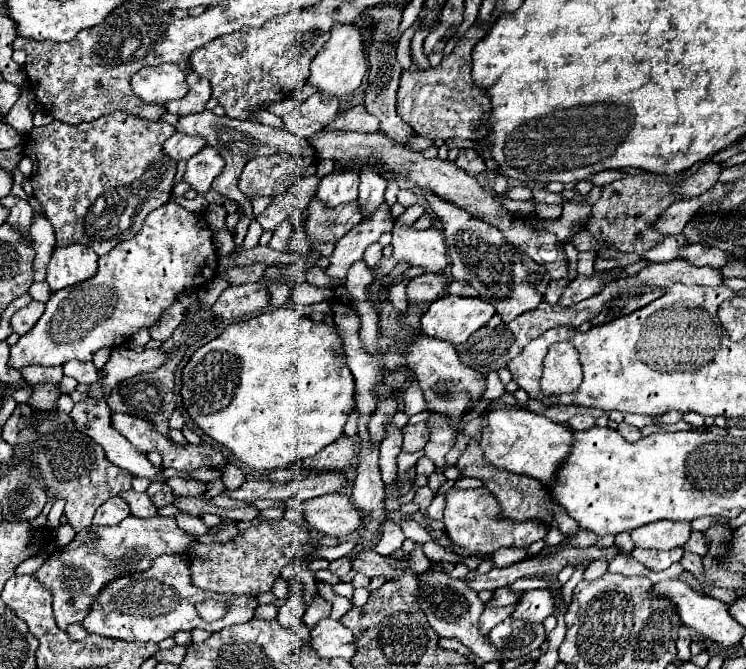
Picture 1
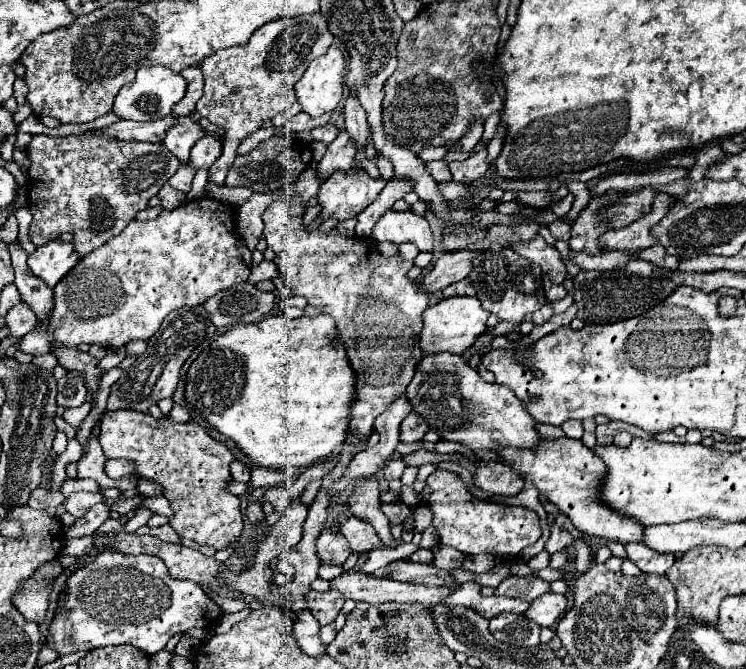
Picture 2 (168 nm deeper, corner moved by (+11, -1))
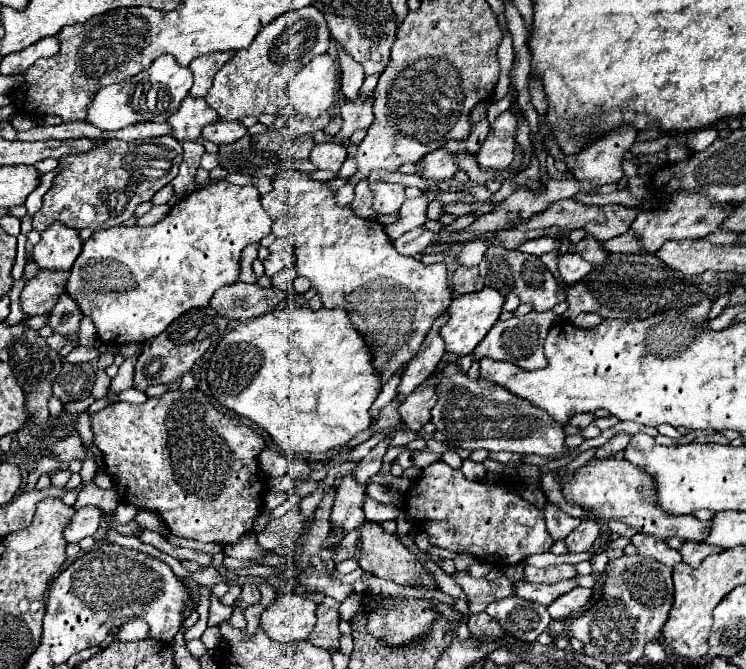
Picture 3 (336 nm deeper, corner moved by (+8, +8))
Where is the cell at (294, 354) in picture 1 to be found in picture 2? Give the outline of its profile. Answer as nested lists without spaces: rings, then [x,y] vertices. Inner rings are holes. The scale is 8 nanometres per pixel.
[[[319,315],[319,317],[299,317],[299,319],[289,319],[289,317],[265,317],[257,323],[251,325],[235,325],[231,329],[227,329],[223,335],[219,335],[205,351],[199,353],[199,357],[191,363],[189,371],[187,371],[187,385],[185,385],[185,401],[187,405],[201,415],[215,431],[219,431],[221,435],[229,437],[235,441],[235,445],[243,451],[243,455],[259,467],[269,467],[269,469],[283,469],[283,467],[303,467],[303,465],[313,465],[317,461],[327,459],[329,455],[333,455],[341,443],[345,441],[347,435],[347,423],[349,423],[349,407],[355,395],[355,373],[349,367],[347,355],[345,355],[345,347],[341,345],[341,341],[337,341],[337,329],[335,329],[335,321],[329,315]]]

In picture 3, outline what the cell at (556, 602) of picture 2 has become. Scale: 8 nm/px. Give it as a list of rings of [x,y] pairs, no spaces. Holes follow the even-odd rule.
[[[574,588],[572,592],[556,598],[556,600],[552,602],[552,606],[548,606],[548,612],[550,612],[550,616],[552,616],[554,620],[562,620],[562,618],[566,620],[566,618],[570,618],[578,608],[582,608],[582,606],[590,600],[590,596],[592,596],[592,590],[588,590],[588,588]]]

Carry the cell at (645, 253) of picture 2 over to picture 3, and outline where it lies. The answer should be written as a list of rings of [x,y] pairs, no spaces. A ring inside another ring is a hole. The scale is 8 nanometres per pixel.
[[[628,230],[622,238],[612,238],[608,242],[602,242],[602,248],[610,254],[622,252],[622,254],[636,254],[638,252],[638,244],[636,244],[636,236],[632,236],[632,230]]]

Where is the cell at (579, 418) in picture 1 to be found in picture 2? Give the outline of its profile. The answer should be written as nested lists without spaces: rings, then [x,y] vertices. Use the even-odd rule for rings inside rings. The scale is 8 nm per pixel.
[[[565,421],[565,423],[561,425],[561,429],[563,429],[563,433],[565,433],[567,437],[573,437],[573,439],[581,439],[581,435],[583,435],[583,425],[581,425],[581,421]]]

